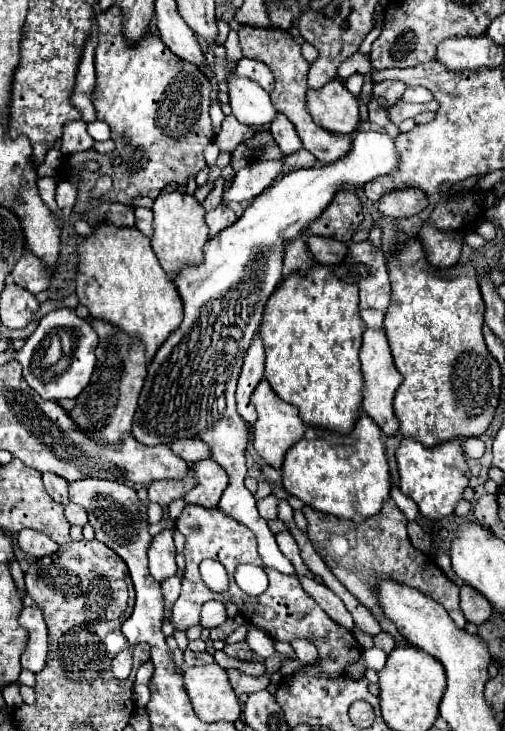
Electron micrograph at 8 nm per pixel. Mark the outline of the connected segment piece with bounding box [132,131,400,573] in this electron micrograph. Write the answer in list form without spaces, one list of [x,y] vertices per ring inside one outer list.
[[[358,131],[352,137],[348,155],[324,167],[296,169],[280,177],[246,207],[232,227],[208,239],[204,265],[186,267],[174,277],[184,303],[184,321],[148,365],[148,377],[140,393],[132,435],[144,445],[172,443],[180,437],[202,439],[210,447],[212,459],[216,459],[230,479],[218,508],[237,521],[244,521],[256,533],[264,567],[278,569],[280,573],[294,573],[294,567],[280,553],[274,533],[268,529],[266,519],[258,515],[256,501],[244,487],[248,429],[236,413],[236,381],[246,349],[260,327],[264,305],[282,279],[284,245],[322,215],[336,191],[346,185],[364,187],[376,177],[390,175],[398,169],[398,159],[394,139],[388,133]]]

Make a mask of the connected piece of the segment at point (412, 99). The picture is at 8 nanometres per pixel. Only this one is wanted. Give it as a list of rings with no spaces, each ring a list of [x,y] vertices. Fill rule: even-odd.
[[[406,87],[402,99],[408,103],[428,103],[432,101],[432,93],[424,87]]]

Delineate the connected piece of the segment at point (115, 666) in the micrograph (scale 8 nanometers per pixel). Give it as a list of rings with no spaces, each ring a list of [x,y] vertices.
[[[122,651],[112,661],[112,671],[118,679],[123,680],[130,675],[132,669],[132,651]]]

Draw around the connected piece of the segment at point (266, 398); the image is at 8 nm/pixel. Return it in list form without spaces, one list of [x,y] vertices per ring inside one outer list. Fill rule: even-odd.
[[[262,379],[260,385],[256,387],[256,391],[252,393],[252,405],[254,405],[256,411],[258,411],[258,419],[256,419],[254,431],[252,431],[254,449],[256,449],[256,453],[258,453],[270,467],[280,469],[286,451],[304,437],[306,425],[302,423],[302,419],[300,419],[300,415],[298,415],[298,411],[296,411],[294,405],[290,405],[290,403],[286,403],[286,401],[282,401],[280,397],[274,395],[274,391],[272,391],[272,387],[268,385],[266,379]]]

